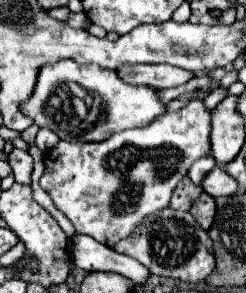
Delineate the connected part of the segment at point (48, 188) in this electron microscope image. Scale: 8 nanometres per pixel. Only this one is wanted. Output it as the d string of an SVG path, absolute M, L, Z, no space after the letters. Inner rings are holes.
M192 99L180 111L156 117L148 127L124 129L100 143L60 141L46 153L48 157L44 155L46 169L40 177L40 185L52 197L56 209L60 209L72 221L76 233L90 235L96 241L114 247L120 239L128 239L148 215L158 213L170 205L176 185L182 177L188 175L188 169L196 159L212 155L210 115L212 111L204 105L202 99Z

